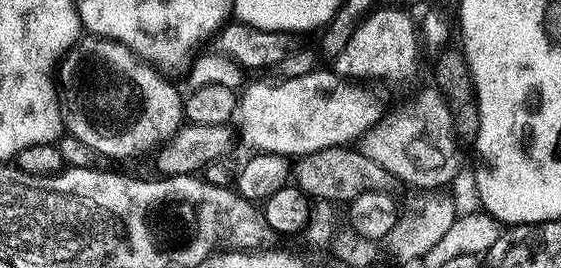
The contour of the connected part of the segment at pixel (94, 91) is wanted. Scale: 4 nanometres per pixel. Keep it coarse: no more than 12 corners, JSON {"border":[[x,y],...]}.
{"border":[[118,40],[56,68],[63,129],[102,158],[149,153],[183,97]]}

